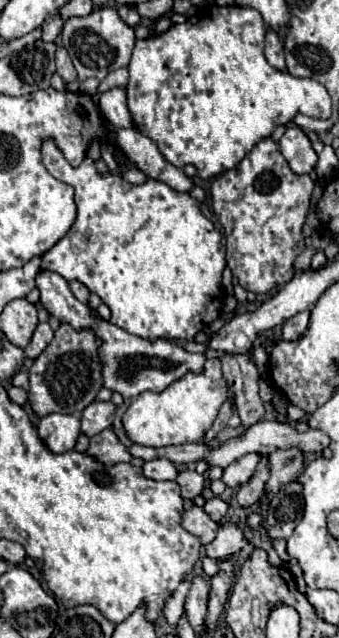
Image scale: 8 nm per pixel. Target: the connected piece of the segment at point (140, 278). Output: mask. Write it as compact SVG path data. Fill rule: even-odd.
M42 139L42 163L44 167L50 171L50 175L54 175L56 179L68 183L68 185L74 185L76 189L76 205L78 205L78 217L72 225L72 229L48 251L42 255L42 269L50 269L50 271L56 271L60 273L66 281L80 281L84 283L90 291L94 291L96 295L100 295L100 299L110 307L112 311L112 323L118 325L120 329L126 329L128 333L132 335L138 335L138 337L144 337L144 339L188 339L192 341L192 337L200 331L200 323L202 325L210 325L214 319L220 317L220 311L222 311L222 301L224 301L224 293L222 293L222 271L226 267L226 259L224 259L224 253L226 253L226 243L224 243L224 237L222 233L216 229L214 225L214 215L210 213L210 209L196 201L192 195L188 193L180 193L180 191L174 191L172 187L168 187L166 183L162 181L156 181L156 179L148 179L146 183L142 185L132 185L128 181L124 181L118 173L98 173L96 167L94 167L94 161L86 155L84 161L80 163L79 167L72 167L62 151L54 145L54 141L50 139Z

